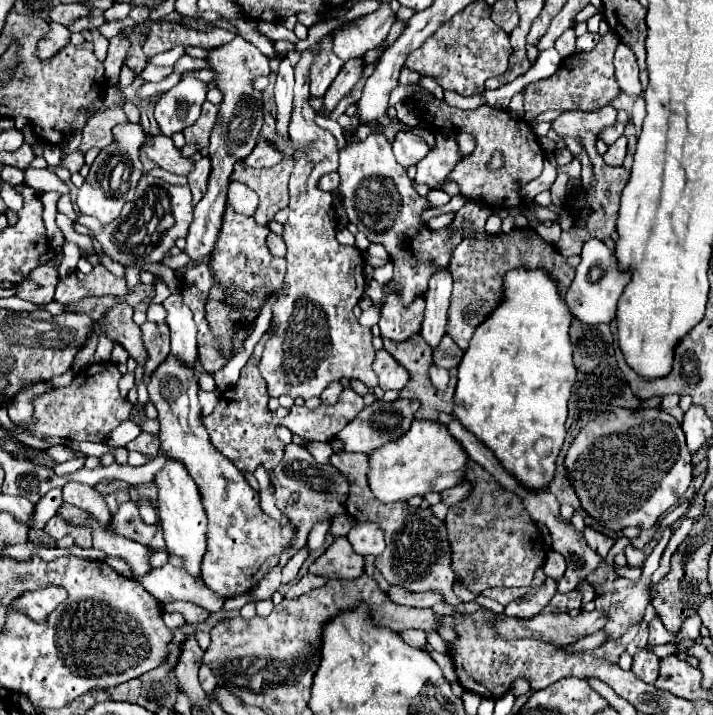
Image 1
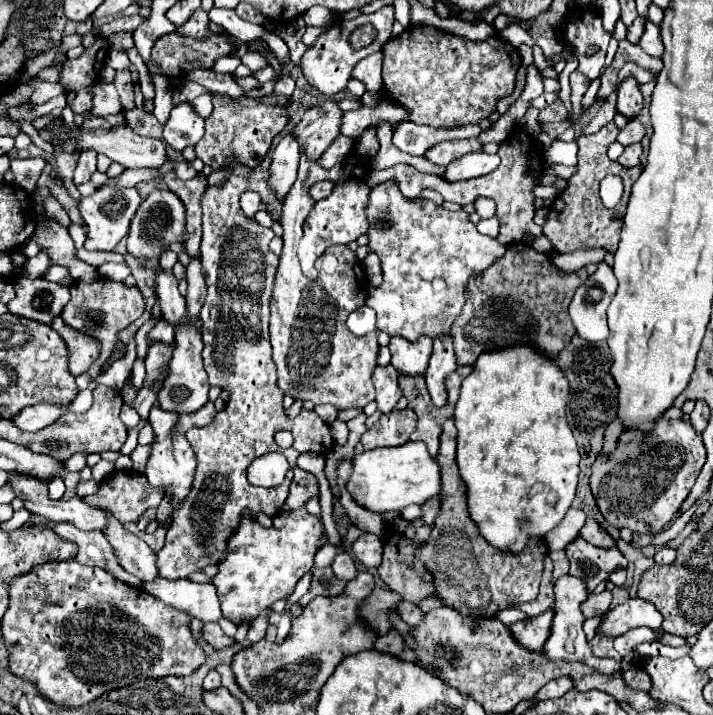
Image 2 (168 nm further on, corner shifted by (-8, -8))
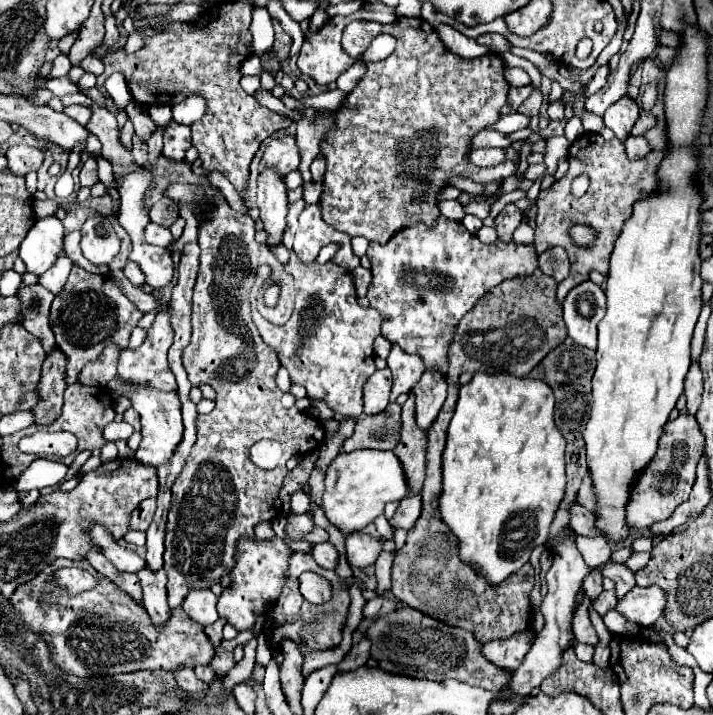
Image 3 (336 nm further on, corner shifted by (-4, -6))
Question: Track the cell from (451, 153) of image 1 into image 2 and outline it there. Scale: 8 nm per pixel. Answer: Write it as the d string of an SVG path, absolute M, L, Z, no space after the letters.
M466 154L452 164L446 166L446 180L456 182L456 180L468 180L468 178L478 178L484 174L490 174L496 170L500 164L498 154Z

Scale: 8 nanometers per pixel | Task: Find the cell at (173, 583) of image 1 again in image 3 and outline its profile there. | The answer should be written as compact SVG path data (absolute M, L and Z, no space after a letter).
M208 588L192 590L184 598L182 608L184 608L184 612L192 620L196 620L202 626L208 626L208 624L212 624L212 622L218 620L218 612L214 608L214 598L216 598L216 594L212 590L208 590Z

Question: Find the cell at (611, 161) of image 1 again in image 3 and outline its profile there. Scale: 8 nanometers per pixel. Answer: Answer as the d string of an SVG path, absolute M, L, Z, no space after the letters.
M644 136L626 138L626 140L624 140L624 146L626 146L626 156L628 156L630 160L638 160L638 158L642 158L642 156L646 156L646 154L650 152L648 142L646 142Z

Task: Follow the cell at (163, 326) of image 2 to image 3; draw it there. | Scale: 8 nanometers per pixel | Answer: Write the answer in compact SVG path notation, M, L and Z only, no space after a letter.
M158 312L154 324L150 326L150 330L146 334L144 344L136 350L124 350L120 354L117 366L119 376L127 381L145 385L152 390L162 392L176 390L176 378L174 378L172 370L168 368L168 360L166 360L166 354L168 354L168 348L172 346L172 340L174 340L174 330L170 324L170 316L166 312Z

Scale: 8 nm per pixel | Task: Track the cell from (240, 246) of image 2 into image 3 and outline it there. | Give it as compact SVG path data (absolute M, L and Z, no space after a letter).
M170 184L166 196L176 198L176 202L180 204L196 208L200 214L198 246L202 252L198 280L194 286L192 340L190 346L184 348L182 360L192 386L210 384L218 394L216 408L208 416L198 416L198 440L192 446L180 478L172 486L172 506L166 524L164 570L168 574L168 604L170 608L178 608L188 590L212 586L220 580L220 576L232 570L236 540L240 536L254 538L254 526L262 520L272 520L282 510L278 492L286 476L286 468L284 464L276 466L274 470L258 468L250 460L250 446L262 438L278 440L284 450L282 460L288 460L296 454L306 454L314 448L320 448L324 440L324 428L316 418L300 411L295 405L289 409L282 408L282 392L276 386L276 372L280 368L278 356L264 344L256 324L252 322L248 292L256 282L256 268L268 264L272 266L272 270L282 270L282 264L276 260L274 254L270 254L268 246L256 242L254 220L250 216L230 210L222 192L214 186L202 188L200 184Z

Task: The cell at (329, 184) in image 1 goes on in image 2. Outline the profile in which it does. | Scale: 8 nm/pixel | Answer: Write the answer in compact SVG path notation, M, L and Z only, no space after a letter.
M324 180L324 182L316 182L316 184L312 184L312 188L310 188L310 196L314 198L314 200L322 200L324 196L328 196L330 192L332 192L332 182L328 182L328 180Z

